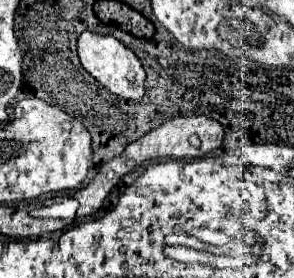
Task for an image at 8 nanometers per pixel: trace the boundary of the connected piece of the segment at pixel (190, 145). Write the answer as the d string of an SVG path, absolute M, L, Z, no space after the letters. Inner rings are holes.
M189 116L189 118L171 118L167 120L165 124L161 124L159 128L151 130L151 134L145 134L143 138L135 140L133 144L129 144L125 148L125 152L117 158L113 158L111 162L105 162L97 176L81 190L75 192L75 198L79 202L79 208L77 208L77 218L83 218L83 216L91 216L95 214L107 194L111 192L111 188L129 172L133 172L137 166L141 166L143 162L147 160L153 160L153 158L201 158L205 154L209 154L211 150L219 148L221 146L221 140L223 140L223 126L217 122L217 120L211 120L207 116Z

